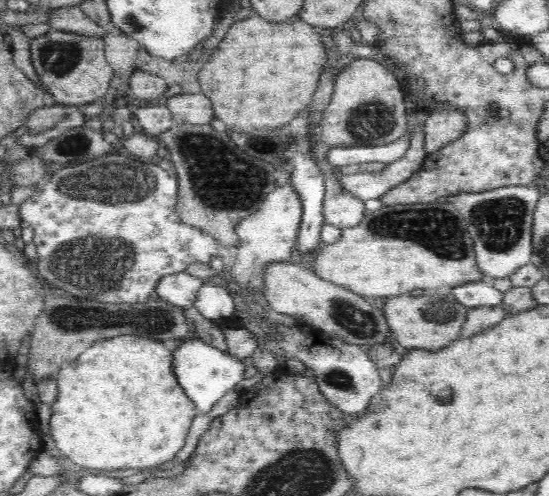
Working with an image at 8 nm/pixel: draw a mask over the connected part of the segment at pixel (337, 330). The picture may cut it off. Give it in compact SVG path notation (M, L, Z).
M300 261L269 263L262 274L262 293L275 312L300 319L330 337L361 346L366 352L373 346L392 343L391 331L382 307L370 305L366 298L341 285L326 282Z

